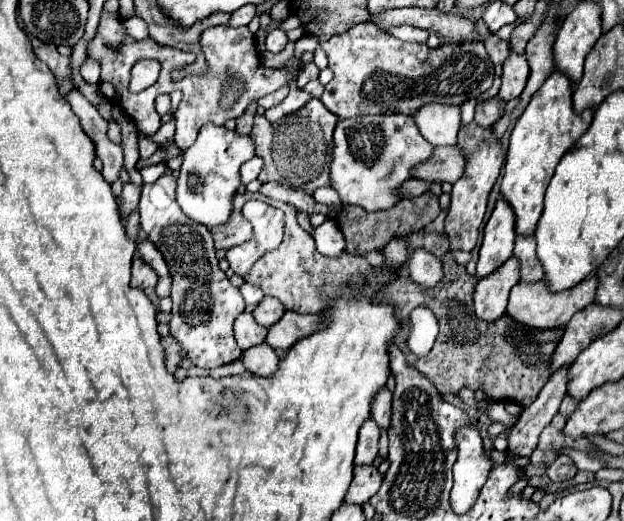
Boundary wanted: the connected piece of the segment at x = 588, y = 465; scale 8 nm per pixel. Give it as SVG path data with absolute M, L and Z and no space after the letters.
M564 448L561 450L561 454L568 455L575 462L577 469L580 471L596 473L599 469L603 468L603 463L599 458L591 458L577 450Z

